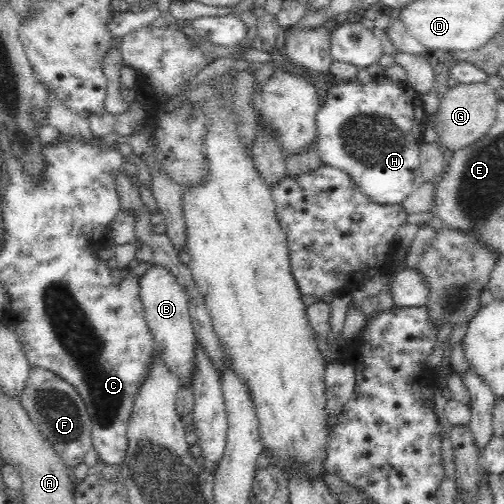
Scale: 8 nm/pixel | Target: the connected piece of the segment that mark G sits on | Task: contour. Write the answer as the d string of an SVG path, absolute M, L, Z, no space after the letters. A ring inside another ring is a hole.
M458 83L458 86L448 88L440 100L438 111L432 114L436 116L437 143L447 153L458 150L458 148L464 148L468 144L474 144L492 126L495 120L496 104L496 90L485 83Z

